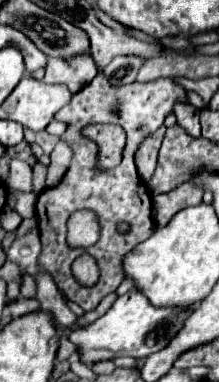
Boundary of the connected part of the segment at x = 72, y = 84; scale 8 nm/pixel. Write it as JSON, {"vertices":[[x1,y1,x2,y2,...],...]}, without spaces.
{"vertices":[[82,54,80,58,72,58,72,62,64,62,62,58,50,58,46,66,46,84,64,84,72,94,84,88,98,74,96,64,90,54]]}

